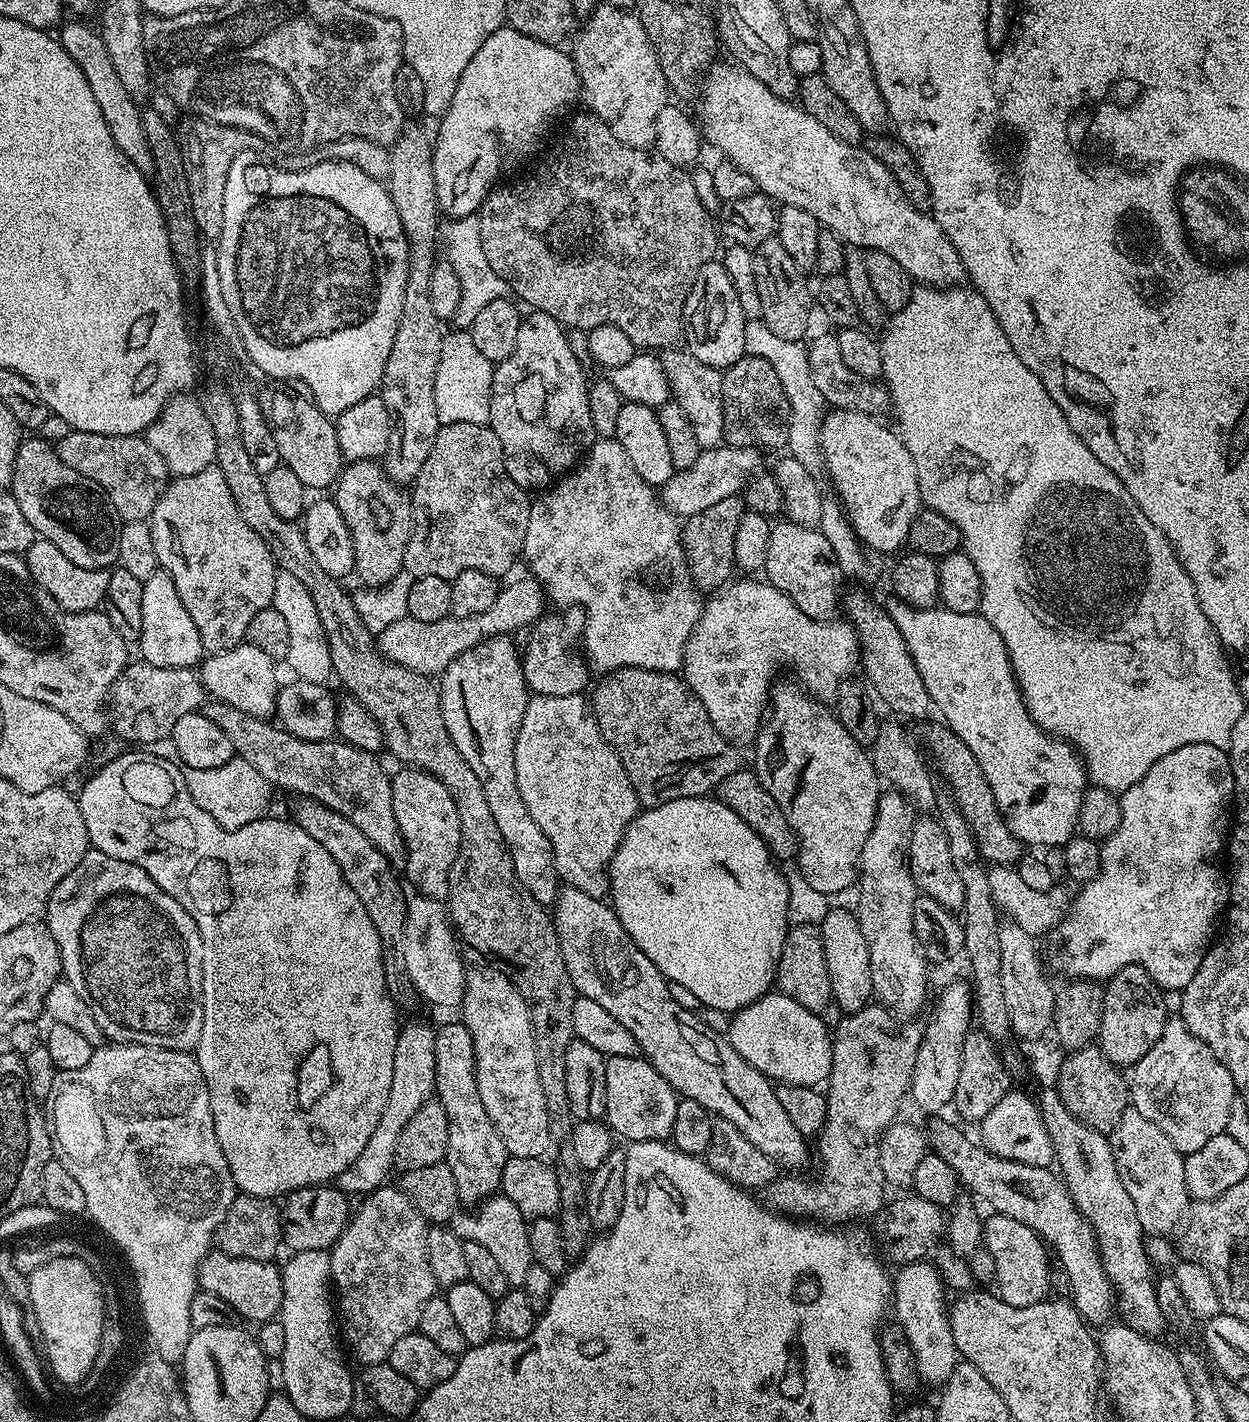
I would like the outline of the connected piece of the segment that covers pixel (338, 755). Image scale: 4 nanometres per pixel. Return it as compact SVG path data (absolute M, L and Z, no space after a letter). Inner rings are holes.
M207 701L202 709L210 722L215 722L229 736L236 756L250 763L269 785L288 790L293 795L312 799L326 805L362 830L366 838L380 850L393 865L401 865L405 858L405 842L398 830L394 814L391 777L386 774L375 753L352 747L341 740L298 739L272 722L254 718L242 710L220 701Z

